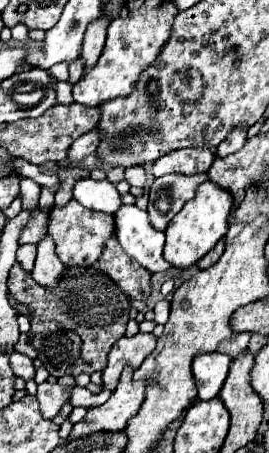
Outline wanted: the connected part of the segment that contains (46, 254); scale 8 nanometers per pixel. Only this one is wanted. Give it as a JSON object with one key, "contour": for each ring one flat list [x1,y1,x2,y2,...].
{"contour":[[48,233,38,241,36,247,38,247,38,253,36,253,36,263,34,263,34,269,32,269,32,277,34,277,36,283,40,283,44,287,52,287,60,279,60,275,66,267,56,257,54,241,50,239]]}

